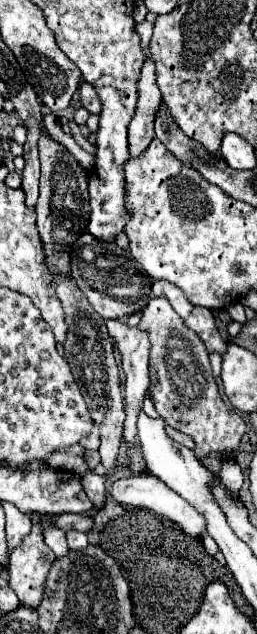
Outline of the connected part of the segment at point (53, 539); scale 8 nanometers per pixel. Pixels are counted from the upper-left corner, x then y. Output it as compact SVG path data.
M48 526L48 530L44 530L44 540L46 544L50 546L50 550L54 550L54 554L60 558L60 556L66 556L68 552L68 544L66 544L66 534L62 528L58 526Z

